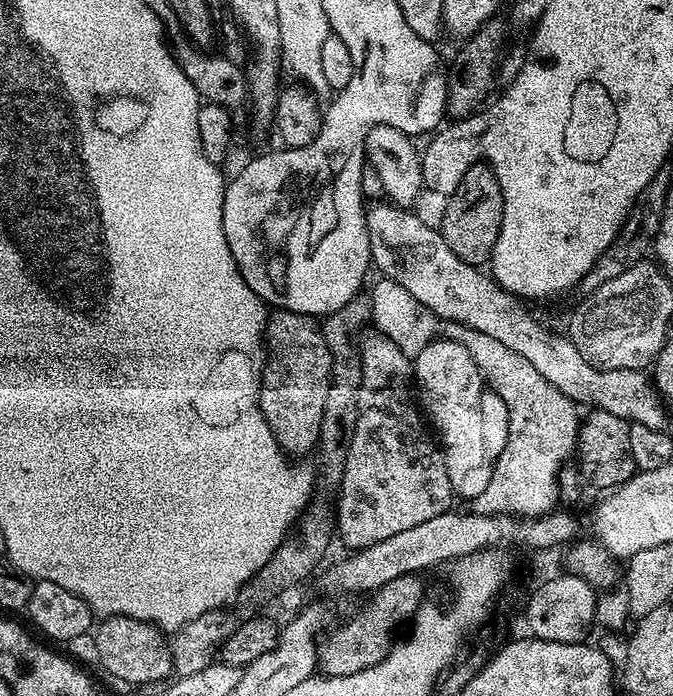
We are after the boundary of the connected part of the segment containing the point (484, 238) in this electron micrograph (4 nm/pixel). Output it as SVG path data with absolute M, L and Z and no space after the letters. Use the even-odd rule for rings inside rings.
M473 162L464 169L458 186L447 197L444 217L438 223L438 231L443 236L446 246L462 258L462 262L484 266L489 263L494 242L500 233L502 222L502 190L498 178L487 162Z

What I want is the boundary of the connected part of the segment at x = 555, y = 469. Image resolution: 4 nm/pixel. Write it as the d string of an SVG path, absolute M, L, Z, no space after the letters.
M449 323L449 337L454 338L474 358L480 367L480 375L500 395L508 411L508 441L492 468L488 485L476 500L475 511L480 514L527 513L529 517L542 517L557 507L556 492L560 473L565 467L568 455L573 455L578 444L578 433L582 423L576 417L578 406L566 394L562 394L522 354L502 346L498 338L490 338L465 324Z

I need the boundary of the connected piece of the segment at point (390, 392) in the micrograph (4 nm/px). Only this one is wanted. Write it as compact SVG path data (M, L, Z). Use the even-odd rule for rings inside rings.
M375 330L365 331L359 346L362 358L362 386L358 390L360 413L346 458L346 470L338 489L340 500L338 496L335 501L338 536L344 539L348 550L374 546L374 542L382 542L382 538L402 534L402 530L411 530L421 522L438 518L438 514L453 507L454 482L446 470L443 451L434 439L421 409L414 403L413 361L402 354L402 350L398 350L390 338Z

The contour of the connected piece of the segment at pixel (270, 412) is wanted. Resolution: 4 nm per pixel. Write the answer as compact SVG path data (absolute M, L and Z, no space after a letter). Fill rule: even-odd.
M283 310L273 311L266 320L266 355L264 372L260 375L260 409L283 452L308 452L317 447L322 414L326 410L326 393L329 390L330 350L324 341L321 325L311 316Z

